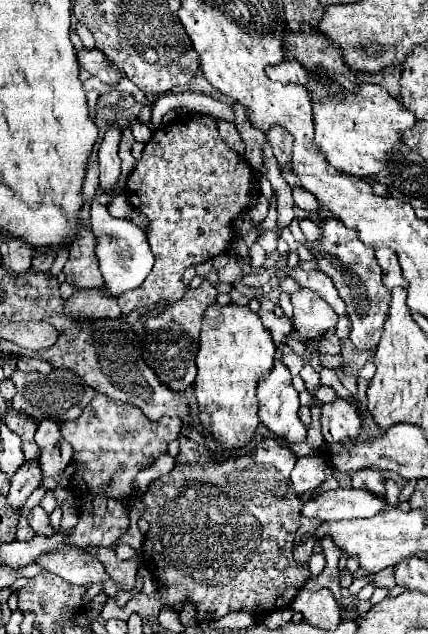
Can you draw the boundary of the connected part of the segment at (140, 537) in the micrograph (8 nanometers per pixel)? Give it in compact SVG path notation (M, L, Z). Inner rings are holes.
M131 499L129 501L129 516L130 516L130 525L127 529L126 535L123 535L117 543L112 546L113 549L117 547L119 544L128 544L133 549L140 550L143 546L143 541L145 539L145 535L143 535L140 530L138 529L138 520L139 520L139 512L144 510L144 505L135 502L135 505L132 502L132 506L130 505ZM131 507L134 512L131 512Z

